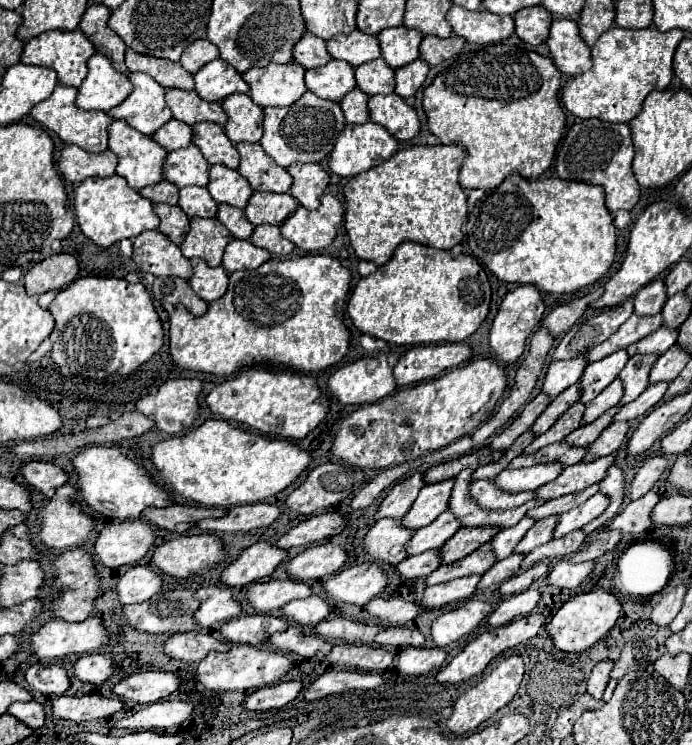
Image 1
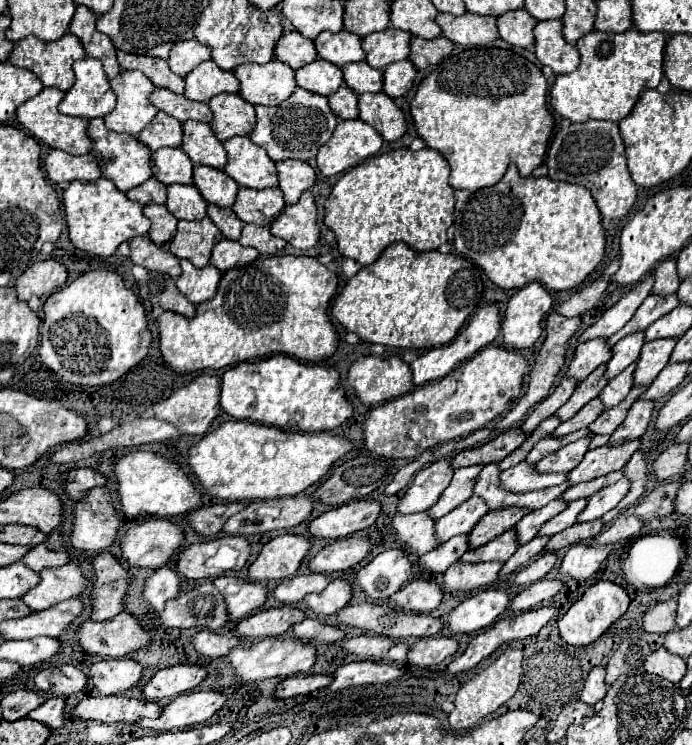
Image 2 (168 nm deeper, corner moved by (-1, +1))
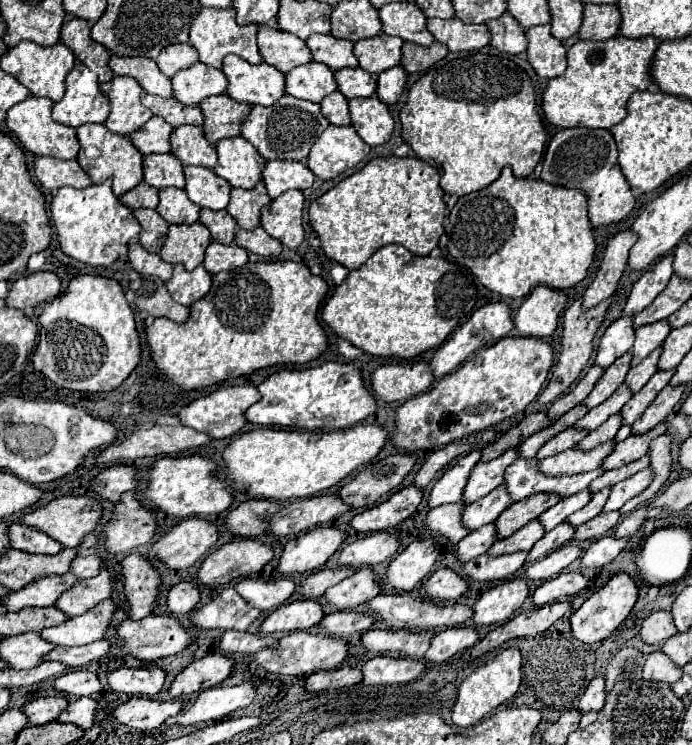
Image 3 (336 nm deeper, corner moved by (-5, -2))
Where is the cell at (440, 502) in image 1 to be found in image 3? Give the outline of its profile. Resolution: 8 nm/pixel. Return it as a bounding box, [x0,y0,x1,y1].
[462,448,520,504]

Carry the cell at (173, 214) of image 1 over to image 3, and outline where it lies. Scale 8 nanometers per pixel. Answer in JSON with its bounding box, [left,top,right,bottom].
[134,208,168,252]

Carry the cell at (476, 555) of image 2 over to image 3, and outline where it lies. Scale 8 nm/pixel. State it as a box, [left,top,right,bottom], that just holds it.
[488,520,546,554]

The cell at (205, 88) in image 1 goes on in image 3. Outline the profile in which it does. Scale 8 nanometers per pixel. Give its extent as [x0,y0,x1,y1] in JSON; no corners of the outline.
[172,62,228,104]

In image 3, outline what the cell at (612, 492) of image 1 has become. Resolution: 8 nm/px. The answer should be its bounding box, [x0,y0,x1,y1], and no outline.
[620,432,672,516]

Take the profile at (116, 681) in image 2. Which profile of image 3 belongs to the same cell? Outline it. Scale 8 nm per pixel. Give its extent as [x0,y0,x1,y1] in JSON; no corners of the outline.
[108,668,166,696]

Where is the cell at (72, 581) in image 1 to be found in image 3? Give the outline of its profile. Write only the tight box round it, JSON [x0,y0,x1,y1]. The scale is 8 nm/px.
[122,552,162,620]

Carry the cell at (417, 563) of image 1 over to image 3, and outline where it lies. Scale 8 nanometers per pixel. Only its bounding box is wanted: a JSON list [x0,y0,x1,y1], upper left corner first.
[456,524,498,562]

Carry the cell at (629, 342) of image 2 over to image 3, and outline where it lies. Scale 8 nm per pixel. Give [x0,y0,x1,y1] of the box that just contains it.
[632,320,670,366]

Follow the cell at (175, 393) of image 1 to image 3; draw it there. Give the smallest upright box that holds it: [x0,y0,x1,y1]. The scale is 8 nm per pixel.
[178,386,260,438]

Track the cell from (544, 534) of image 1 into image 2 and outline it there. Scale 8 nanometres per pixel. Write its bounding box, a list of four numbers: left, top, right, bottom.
[538,499,586,537]

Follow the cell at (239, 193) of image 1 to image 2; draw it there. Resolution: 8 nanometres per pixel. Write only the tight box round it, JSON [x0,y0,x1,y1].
[194,165,240,207]

